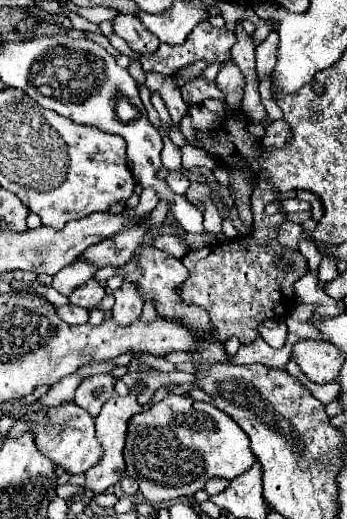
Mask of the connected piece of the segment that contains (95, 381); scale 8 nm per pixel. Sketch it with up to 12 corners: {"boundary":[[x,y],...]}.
{"boundary":[[113,375],[81,381],[73,403],[93,417],[115,393]]}

